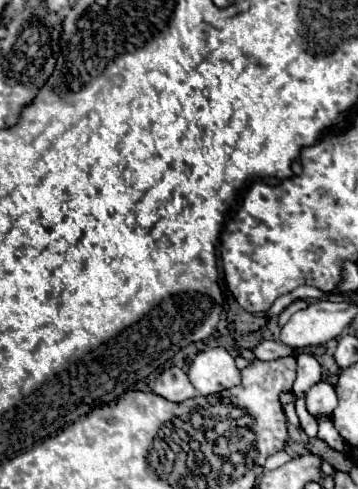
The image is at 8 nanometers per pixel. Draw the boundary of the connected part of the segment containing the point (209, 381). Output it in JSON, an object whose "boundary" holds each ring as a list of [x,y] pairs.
{"boundary":[[[223,347],[197,353],[187,375],[201,395],[219,393],[223,389],[235,387],[241,381],[241,373],[235,367],[233,357]]]}

